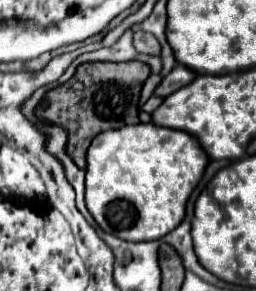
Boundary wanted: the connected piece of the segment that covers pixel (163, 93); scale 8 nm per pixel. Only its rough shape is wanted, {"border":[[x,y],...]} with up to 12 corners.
{"border":[[177,67],[155,89],[157,97],[169,97],[189,85],[195,71]]}

